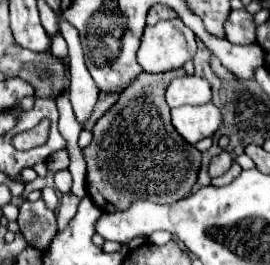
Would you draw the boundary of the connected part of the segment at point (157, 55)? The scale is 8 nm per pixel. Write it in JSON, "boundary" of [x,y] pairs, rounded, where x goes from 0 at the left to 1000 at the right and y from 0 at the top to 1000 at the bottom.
{"boundary":[[[600,75],[541,98],[511,189],[533,272],[622,272],[674,257],[726,204],[726,136],[674,75]]]}

